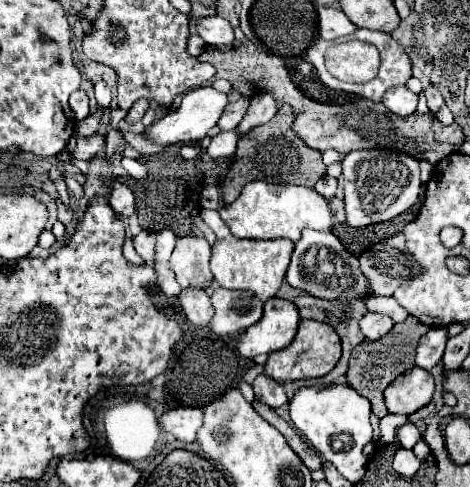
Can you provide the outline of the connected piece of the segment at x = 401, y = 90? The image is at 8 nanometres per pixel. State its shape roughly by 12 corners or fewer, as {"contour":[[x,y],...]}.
{"contour":[[407,86],[391,88],[383,104],[397,116],[409,116],[419,96]]}

